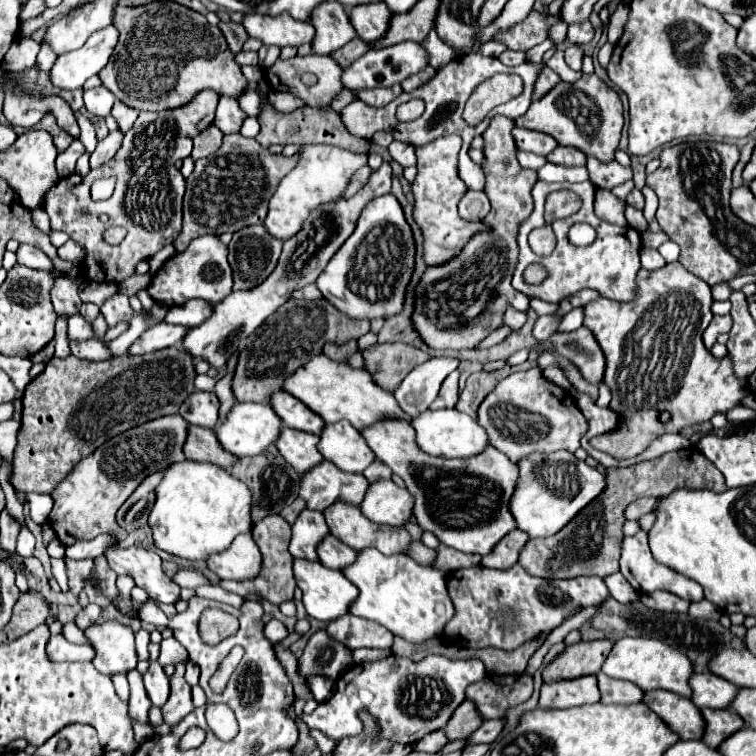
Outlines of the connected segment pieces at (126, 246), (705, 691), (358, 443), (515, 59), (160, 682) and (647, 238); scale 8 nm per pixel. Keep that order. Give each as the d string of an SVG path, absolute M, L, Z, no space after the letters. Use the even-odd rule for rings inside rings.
M201 90L201 94L197 94L197 98L193 98L193 102L189 102L187 106L179 106L179 110L157 110L157 112L139 112L139 118L135 122L135 126L125 132L123 138L123 146L117 152L117 156L113 160L109 160L107 164L91 170L87 176L81 174L71 174L65 176L61 180L57 180L45 194L43 194L43 210L49 214L51 220L51 228L53 230L61 230L65 234L69 234L71 240L75 240L83 250L85 250L85 258L81 262L81 276L89 282L109 282L109 284L121 284L127 278L131 278L135 274L135 266L141 260L151 258L157 250L161 250L165 244L171 244L177 234L181 232L183 226L183 192L185 192L185 178L181 176L181 172L175 168L175 160L179 158L187 158L191 154L193 148L193 138L203 132L209 124L213 124L215 118L215 108L219 102L219 94L213 94L213 90ZM115 176L117 184L115 184L115 192L111 198L107 200L93 200L91 198L91 184L99 178L109 178ZM107 212L109 220L101 222L99 216ZM109 226L123 226L127 228L127 236L121 244L117 246L109 246L103 240L103 232Z
M693 674L691 676L691 688L693 688L693 704L699 708L729 708L735 700L739 688L731 682L725 682L723 678L717 678L715 674Z
M345 420L323 428L319 452L343 472L363 472L369 462L375 462L375 454L367 446L361 432Z
M505 50L499 60L505 64L505 66L519 66L523 60L525 60L525 52L515 52L515 50Z
M151 662L147 674L143 676L143 682L145 682L145 690L151 704L161 708L169 696L169 678L165 676L159 662Z
M645 232L641 238L643 238L643 246L649 246L653 250L657 250L665 240L669 240L663 232L655 232L655 234L653 232Z

